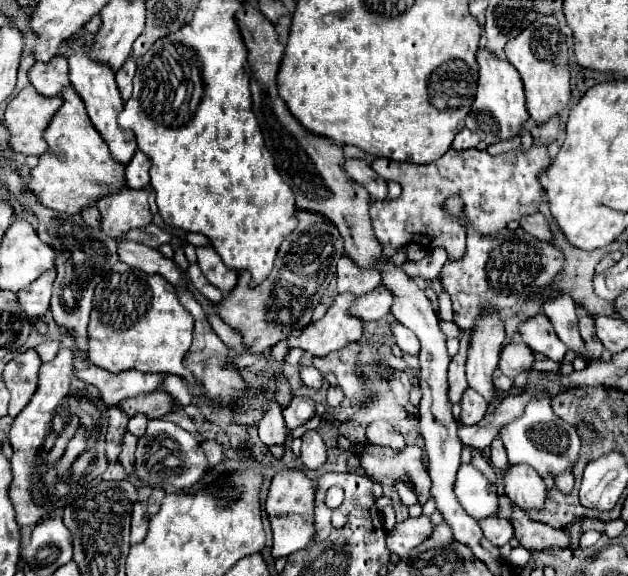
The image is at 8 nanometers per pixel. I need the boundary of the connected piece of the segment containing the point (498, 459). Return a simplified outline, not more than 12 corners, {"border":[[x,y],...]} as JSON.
{"border":[[499,439],[491,443],[491,465],[507,469],[507,453]]}

